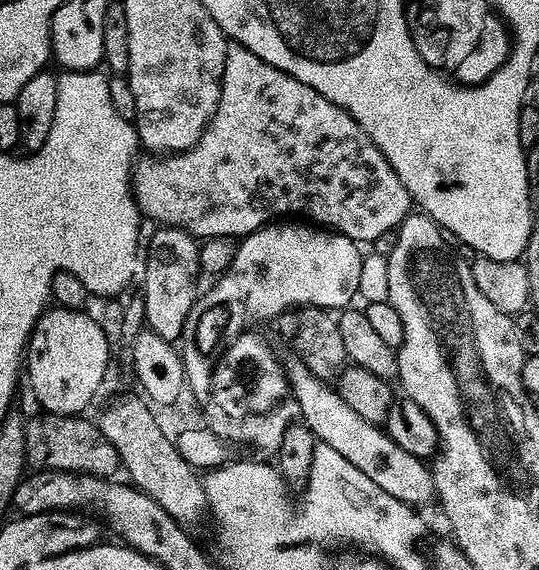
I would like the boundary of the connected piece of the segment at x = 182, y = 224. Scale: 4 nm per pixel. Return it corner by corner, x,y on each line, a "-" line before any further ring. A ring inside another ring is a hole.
234,43
227,46
217,111
198,143
184,153
143,156
133,169
133,192
140,214
159,221
155,223
160,226
181,228
195,239
242,239
276,219
286,218
286,213
300,213
300,218
342,233
356,243
372,243
385,231
398,230
413,209
409,191
350,114
313,87

